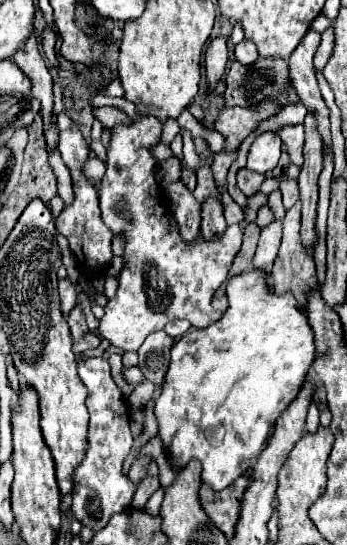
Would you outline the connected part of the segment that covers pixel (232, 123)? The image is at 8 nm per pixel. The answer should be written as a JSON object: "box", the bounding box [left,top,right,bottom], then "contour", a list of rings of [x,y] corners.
{"box":[213,102,279,152],"contour":[[[263,102],[249,108],[223,108],[213,124],[213,130],[225,138],[225,152],[235,152],[241,142],[259,126],[261,120],[275,116],[279,106]]]}

